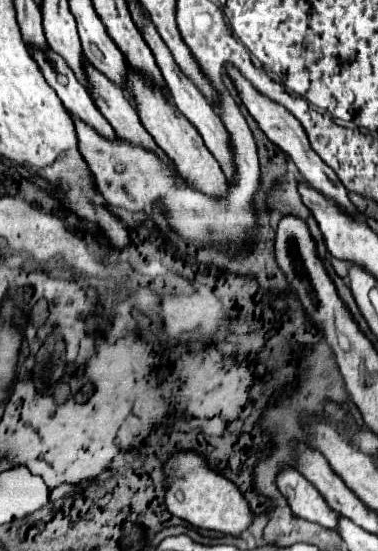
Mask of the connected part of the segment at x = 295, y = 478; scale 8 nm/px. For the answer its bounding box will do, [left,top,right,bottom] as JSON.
[278,469,338,529]

